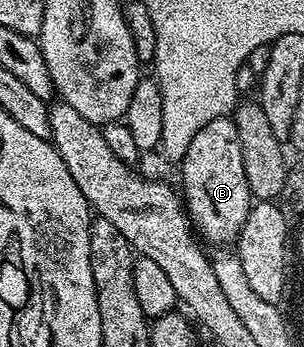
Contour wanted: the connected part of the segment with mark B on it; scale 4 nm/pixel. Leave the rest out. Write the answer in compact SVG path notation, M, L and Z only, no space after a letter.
M224 116L207 122L207 126L191 138L191 146L187 146L187 154L179 161L179 168L179 192L196 235L206 245L232 245L243 230L251 207L247 174L243 174L243 150L239 150L239 130L235 130L233 119Z

